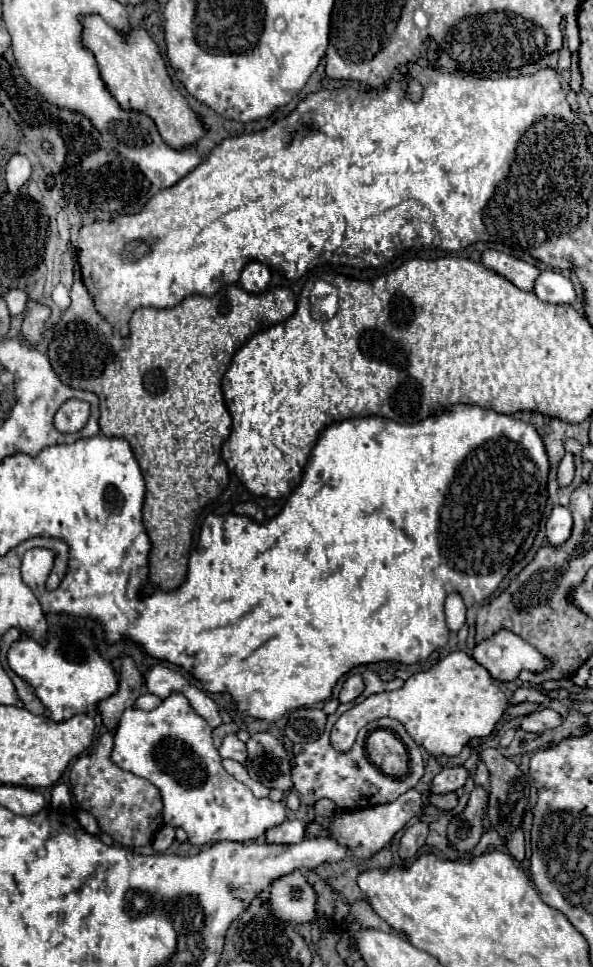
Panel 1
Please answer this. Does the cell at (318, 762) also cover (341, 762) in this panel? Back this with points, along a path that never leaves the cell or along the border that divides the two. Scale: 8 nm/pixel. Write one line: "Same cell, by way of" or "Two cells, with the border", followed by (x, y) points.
Same cell, by way of (335, 766)

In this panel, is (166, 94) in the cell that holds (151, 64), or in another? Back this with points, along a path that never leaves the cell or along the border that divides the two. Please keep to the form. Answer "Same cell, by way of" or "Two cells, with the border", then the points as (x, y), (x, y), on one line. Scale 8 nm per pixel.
Same cell, by way of (166, 84)

